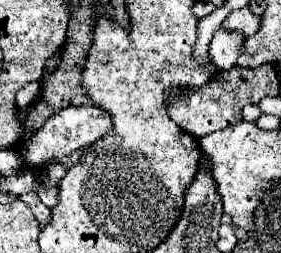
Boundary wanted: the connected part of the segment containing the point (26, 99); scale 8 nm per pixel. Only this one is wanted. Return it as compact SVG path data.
M38 81L24 85L24 87L18 91L18 95L16 95L16 103L18 103L18 107L24 107L24 105L32 103L32 101L36 99L38 91L40 91L40 83L38 83Z

